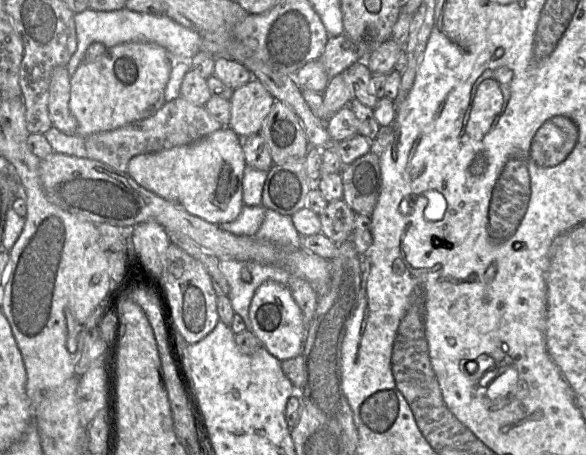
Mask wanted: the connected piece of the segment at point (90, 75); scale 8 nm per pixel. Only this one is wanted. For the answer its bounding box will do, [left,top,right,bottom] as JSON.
[69,42,172,138]

